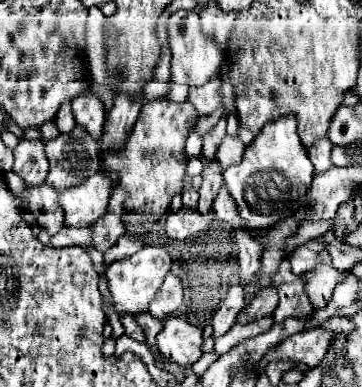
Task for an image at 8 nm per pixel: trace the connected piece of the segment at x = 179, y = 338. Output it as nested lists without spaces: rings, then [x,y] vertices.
[[[170,315],[162,321],[162,331],[156,335],[156,345],[160,353],[178,363],[180,367],[186,367],[200,359],[202,351],[202,329],[194,327],[190,321]]]

